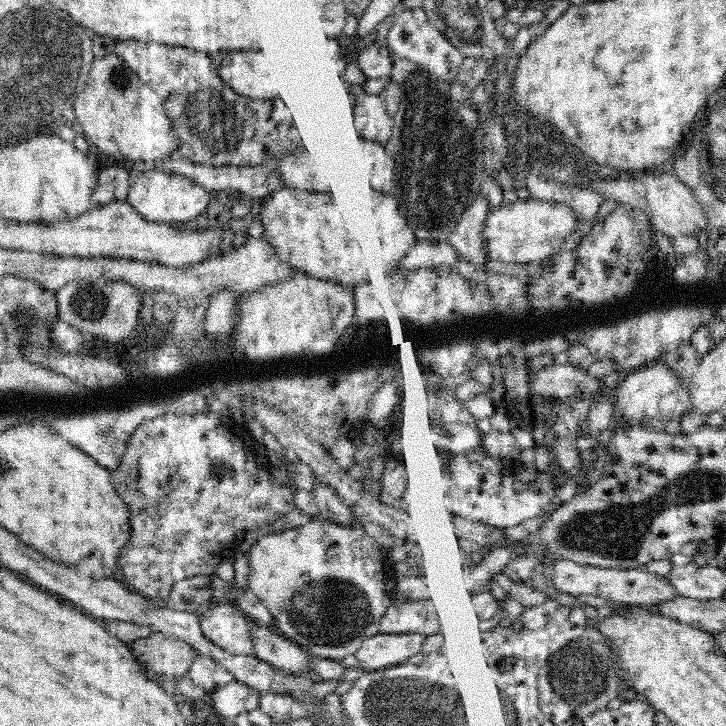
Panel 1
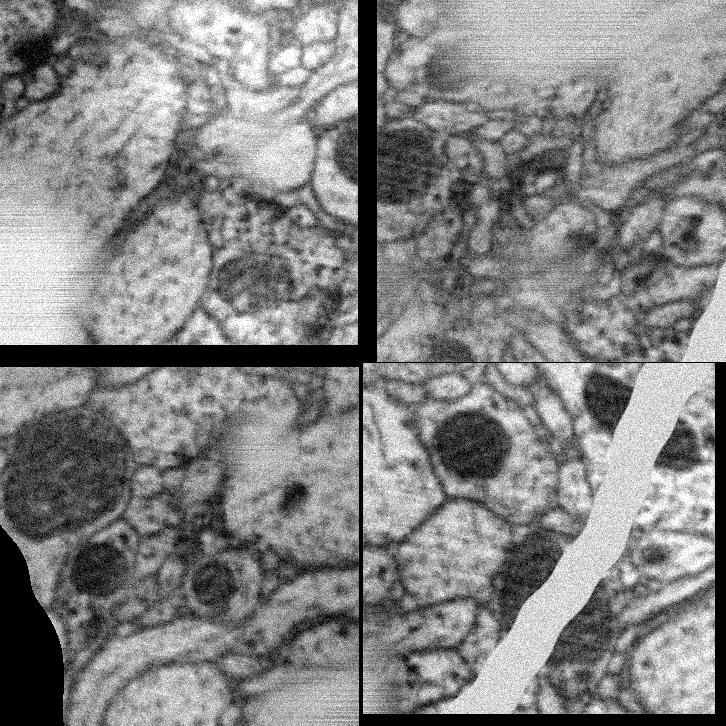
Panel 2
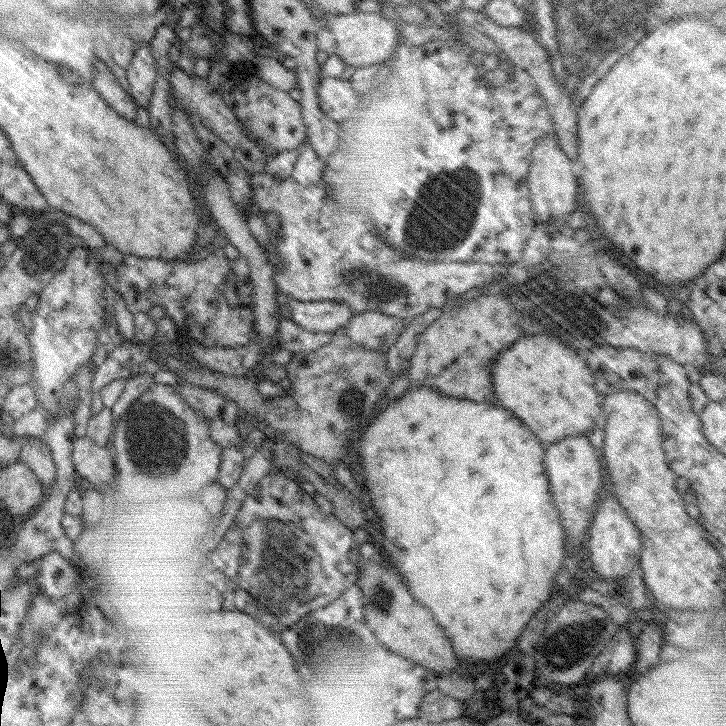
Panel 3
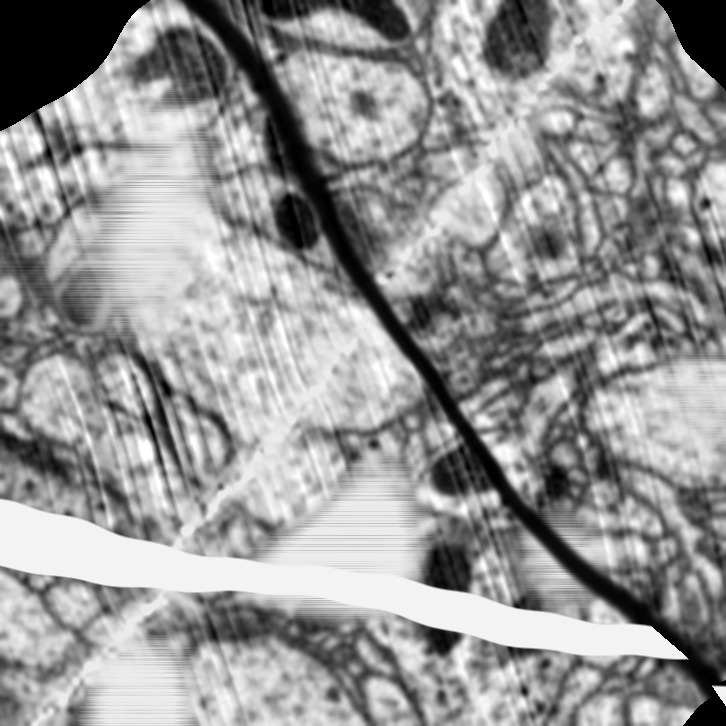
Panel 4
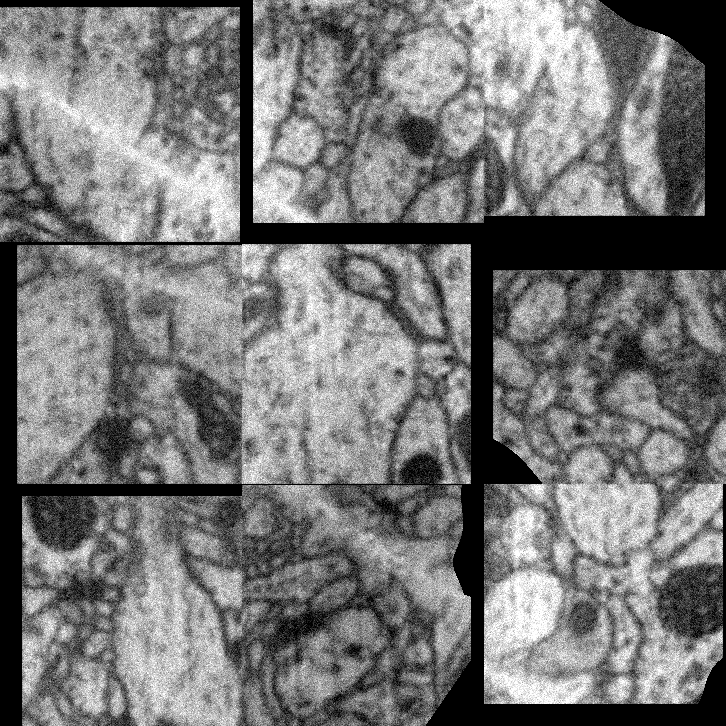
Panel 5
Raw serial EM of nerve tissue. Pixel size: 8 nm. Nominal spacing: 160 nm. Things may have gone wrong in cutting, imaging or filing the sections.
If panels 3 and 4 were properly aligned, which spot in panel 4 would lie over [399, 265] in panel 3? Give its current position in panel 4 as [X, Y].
[462, 493]

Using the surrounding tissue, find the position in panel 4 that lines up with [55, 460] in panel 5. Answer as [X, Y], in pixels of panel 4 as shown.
[348, 715]

